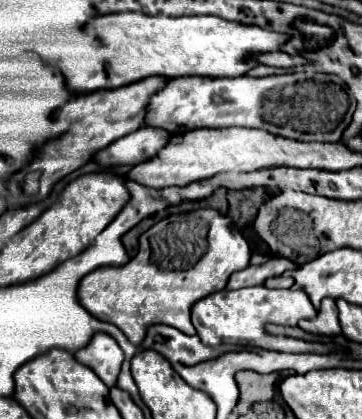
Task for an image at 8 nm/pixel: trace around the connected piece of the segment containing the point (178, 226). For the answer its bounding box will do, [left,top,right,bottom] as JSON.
[77,208,251,346]

